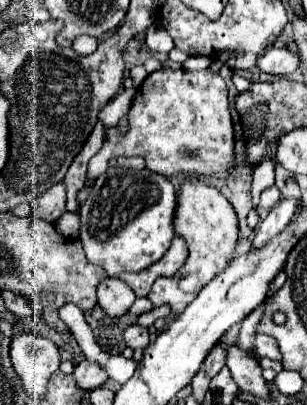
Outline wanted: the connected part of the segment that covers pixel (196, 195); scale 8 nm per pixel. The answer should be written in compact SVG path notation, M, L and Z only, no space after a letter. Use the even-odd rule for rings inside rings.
M192 178L182 184L178 196L174 228L176 234L186 238L190 256L174 276L160 276L148 294L148 300L154 304L154 308L168 304L174 316L180 316L184 306L188 306L196 294L228 266L238 244L238 216L232 204L214 186L206 186L206 182Z

